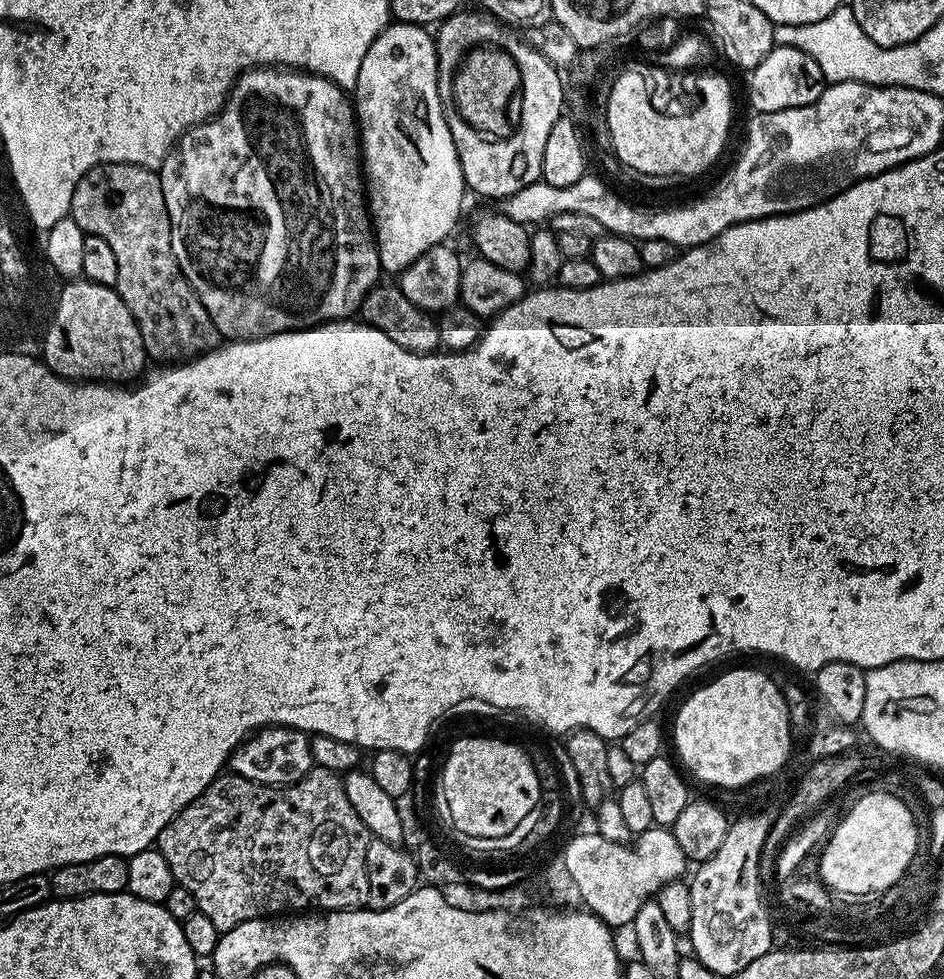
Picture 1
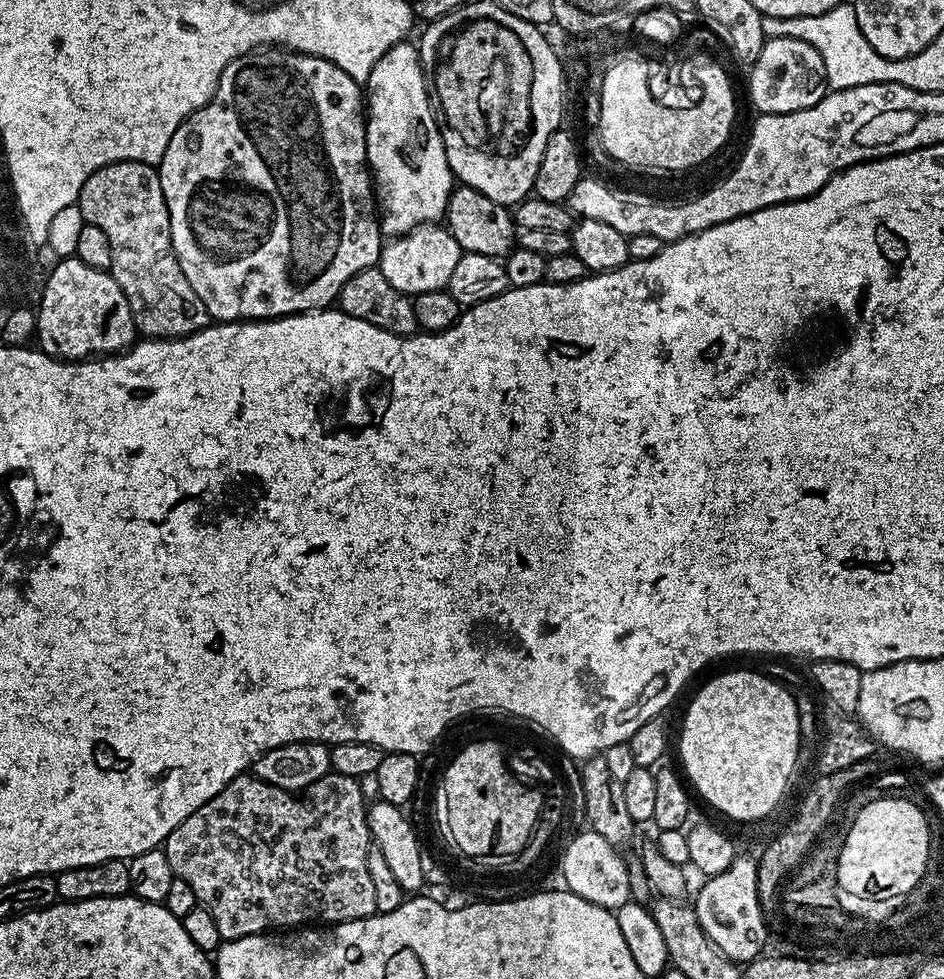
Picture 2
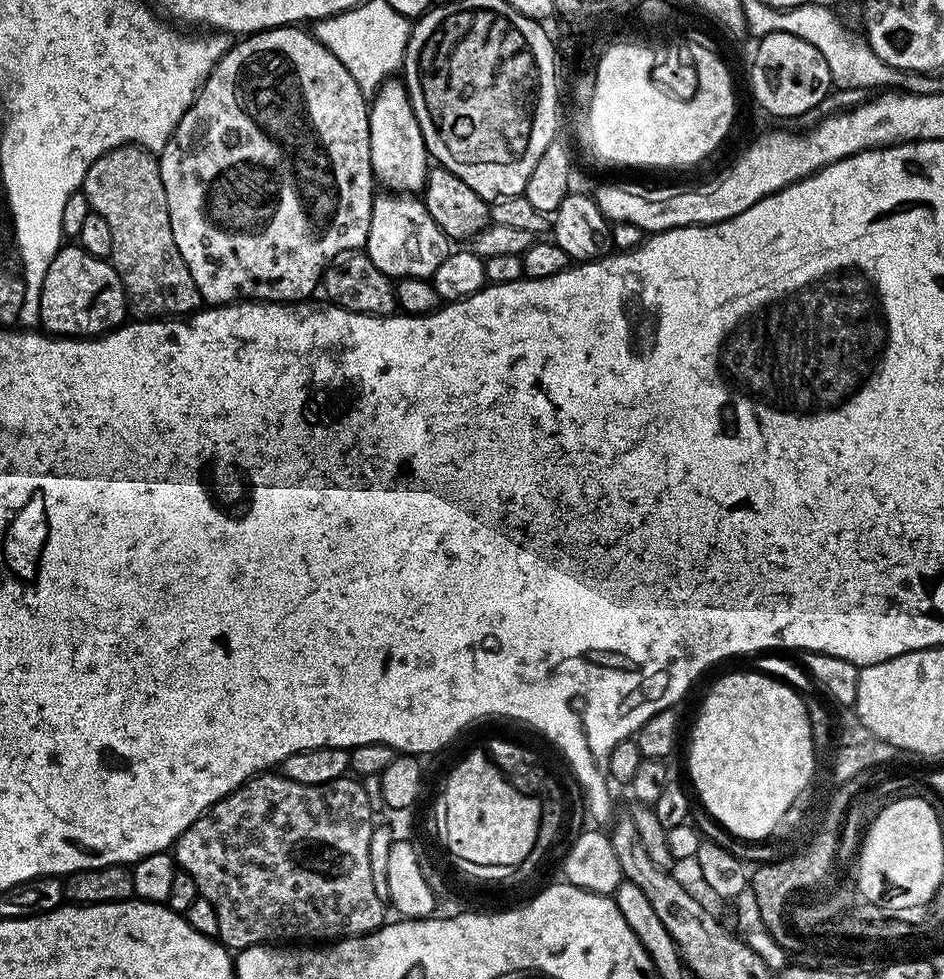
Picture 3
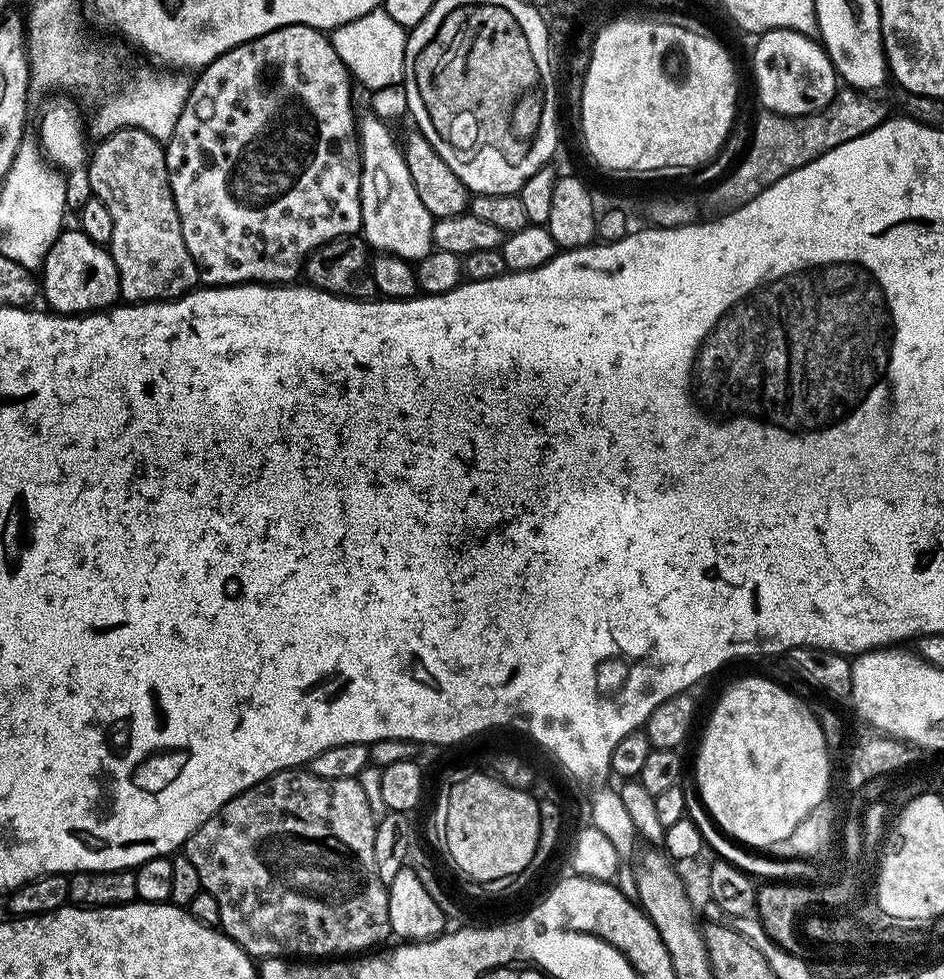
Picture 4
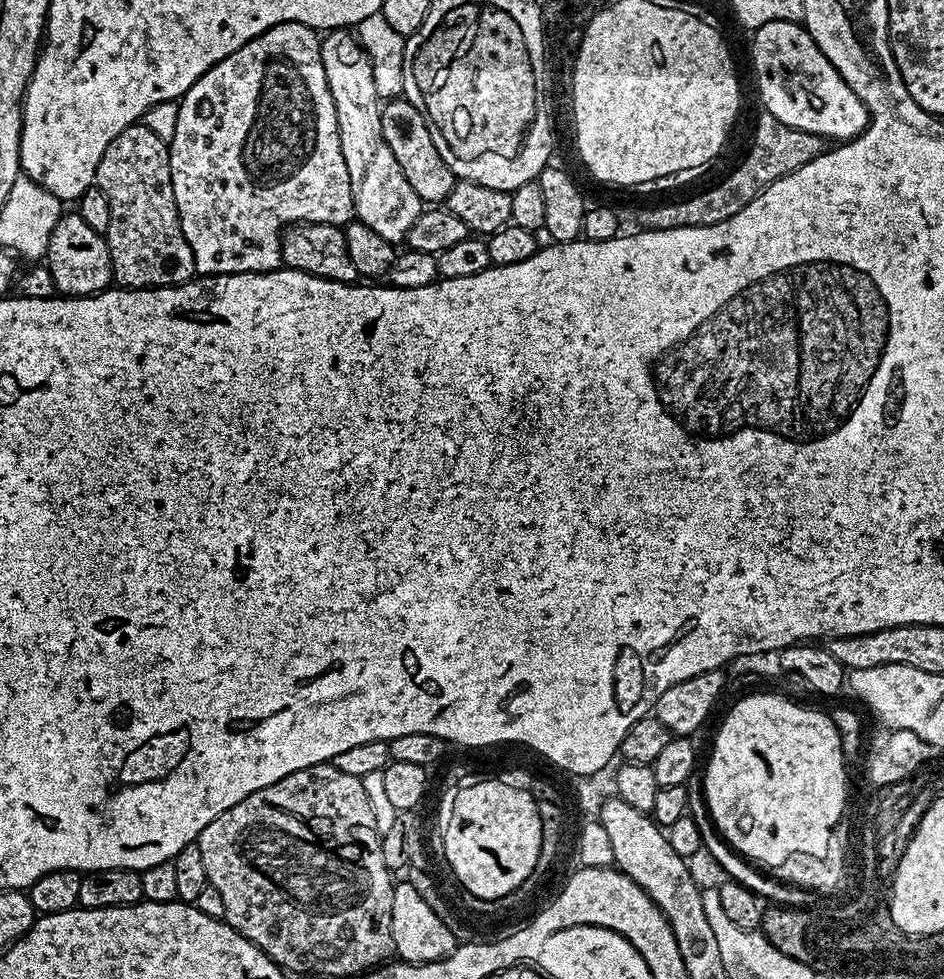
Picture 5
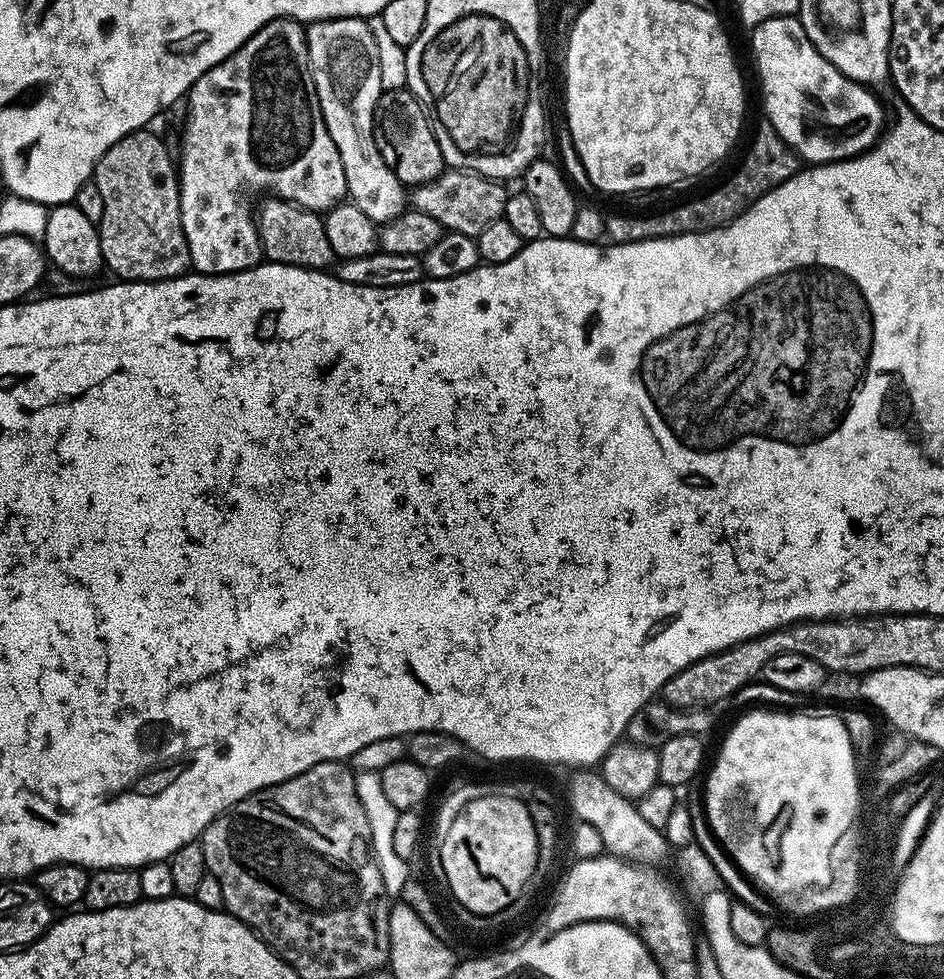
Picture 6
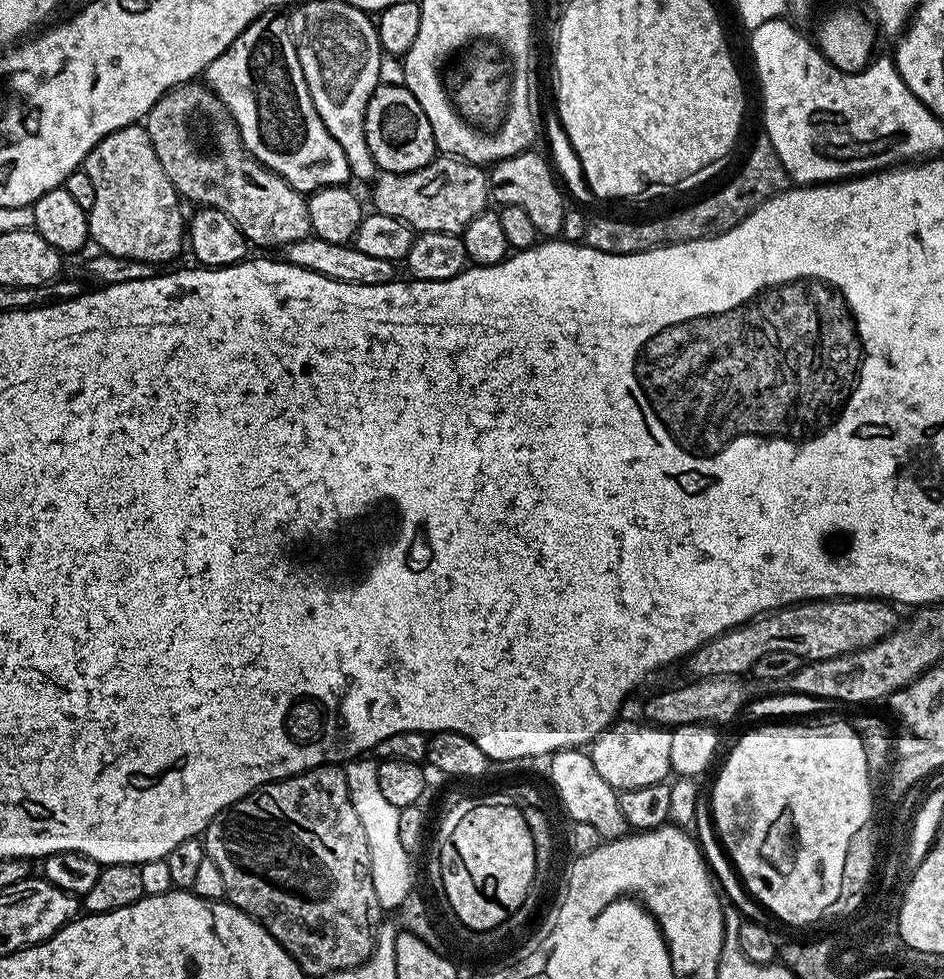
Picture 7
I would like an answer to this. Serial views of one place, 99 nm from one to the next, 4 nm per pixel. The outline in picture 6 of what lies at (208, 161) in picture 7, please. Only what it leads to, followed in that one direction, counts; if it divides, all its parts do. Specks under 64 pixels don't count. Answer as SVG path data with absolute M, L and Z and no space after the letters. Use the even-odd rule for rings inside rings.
M272 198L258 212L258 231L263 255L273 264L293 264L299 268L324 270L334 260L332 247L326 239L321 213L311 208L301 208L290 200Z

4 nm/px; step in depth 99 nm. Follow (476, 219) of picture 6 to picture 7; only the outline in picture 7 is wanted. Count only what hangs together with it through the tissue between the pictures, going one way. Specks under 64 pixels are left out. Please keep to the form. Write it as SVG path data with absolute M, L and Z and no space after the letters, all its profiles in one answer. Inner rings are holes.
M447 154L437 155L436 159L422 166L422 170L380 172L372 186L371 207L390 218L406 222L417 233L463 233L464 228L490 204L488 172L481 165Z

